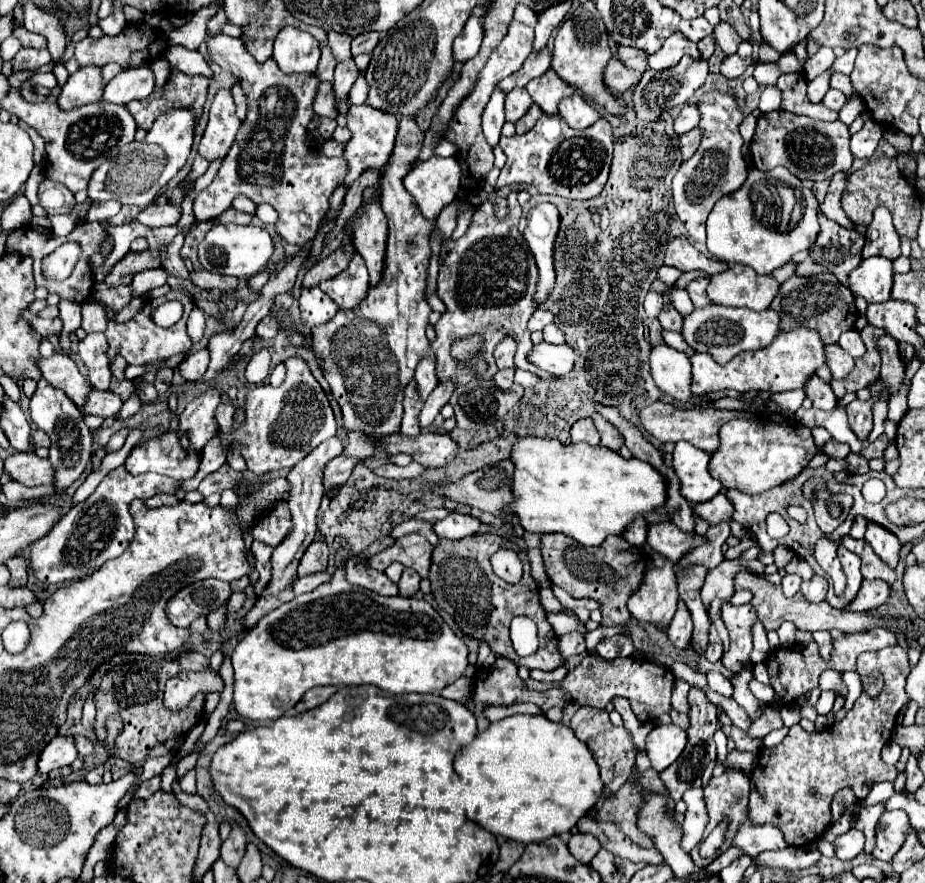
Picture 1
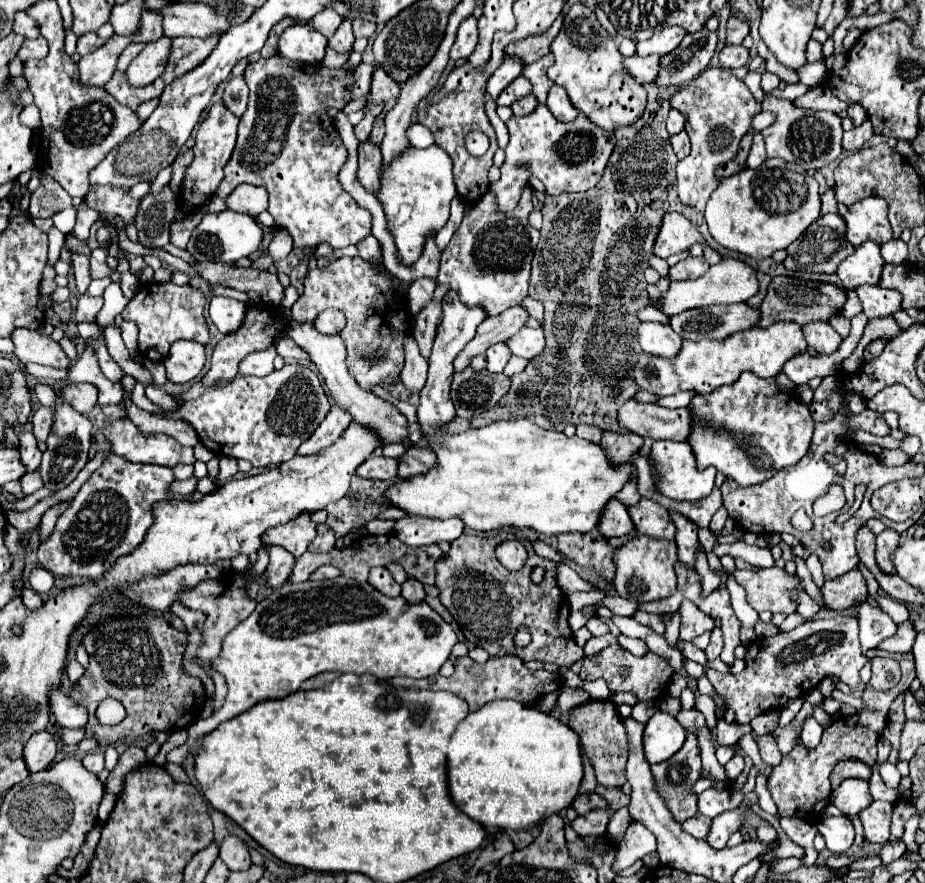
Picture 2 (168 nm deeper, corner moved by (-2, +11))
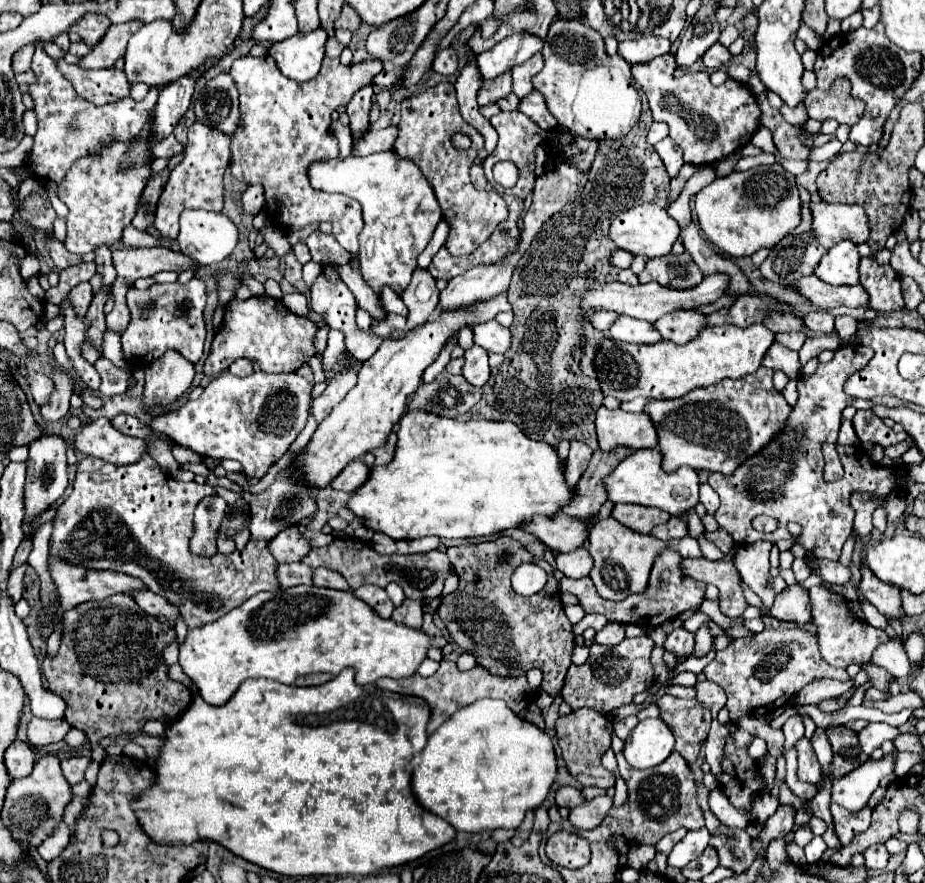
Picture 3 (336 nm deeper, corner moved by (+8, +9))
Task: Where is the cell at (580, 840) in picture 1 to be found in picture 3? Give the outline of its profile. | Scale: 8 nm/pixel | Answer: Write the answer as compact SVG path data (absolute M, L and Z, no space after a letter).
M597 796L593 800L587 800L581 806L571 808L567 820L571 822L571 826L575 830L593 830L603 822L603 818L611 810L611 806L613 806L613 798Z

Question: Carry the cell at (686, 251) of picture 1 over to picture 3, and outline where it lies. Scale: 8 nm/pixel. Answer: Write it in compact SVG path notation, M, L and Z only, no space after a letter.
M641 204L641 206L635 206L635 208L619 214L613 220L611 230L609 230L611 240L619 248L623 248L623 250L627 250L631 254L641 254L647 260L669 254L671 248L673 248L673 244L675 244L675 240L679 238L679 234L681 234L679 224L667 214L665 208L661 208L657 204Z

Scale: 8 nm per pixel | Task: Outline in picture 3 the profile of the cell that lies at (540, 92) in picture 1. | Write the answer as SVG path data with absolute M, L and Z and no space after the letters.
M541 52L531 56L527 62L515 66L511 72L513 72L513 94L517 98L525 98L527 94L533 92L533 84L531 84L531 78L541 72L543 68L543 56Z

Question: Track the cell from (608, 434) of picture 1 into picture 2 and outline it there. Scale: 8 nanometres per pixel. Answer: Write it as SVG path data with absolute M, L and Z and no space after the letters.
M603 432L603 440L601 446L607 454L607 458L615 464L627 464L635 452L641 450L643 446L643 438L641 436L633 436L633 434L613 434L613 432Z

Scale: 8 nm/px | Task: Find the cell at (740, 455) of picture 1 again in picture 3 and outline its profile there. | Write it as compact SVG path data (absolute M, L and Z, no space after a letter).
M761 366L755 374L737 380L723 380L709 388L691 390L683 398L649 402L645 412L651 416L663 454L663 470L675 472L681 466L695 470L733 474L739 462L759 454L775 434L783 434L791 406L773 388L773 370Z

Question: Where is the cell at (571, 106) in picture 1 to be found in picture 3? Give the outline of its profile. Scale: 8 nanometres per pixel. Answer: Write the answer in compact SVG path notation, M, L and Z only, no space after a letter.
M533 90L529 96L525 96L519 104L519 110L523 114L527 114L533 122L537 122L543 130L553 130L557 128L557 122L555 122L555 116L547 110L547 104L543 102L543 96Z

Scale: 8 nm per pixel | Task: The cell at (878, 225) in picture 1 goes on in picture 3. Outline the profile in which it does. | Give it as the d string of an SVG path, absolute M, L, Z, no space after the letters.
M811 204L815 238L821 246L831 248L841 240L853 240L855 244L867 242L869 222L863 206L859 204Z

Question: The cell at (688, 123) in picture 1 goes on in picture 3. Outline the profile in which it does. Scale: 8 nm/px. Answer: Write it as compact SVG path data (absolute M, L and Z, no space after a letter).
M653 122L653 126L649 128L649 134L647 134L647 142L649 144L657 144L659 140L663 140L667 136L669 136L667 124L665 122Z

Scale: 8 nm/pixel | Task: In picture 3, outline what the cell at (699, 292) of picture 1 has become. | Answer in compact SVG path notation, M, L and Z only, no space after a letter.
M685 252L681 256L667 254L661 258L651 258L647 260L645 270L639 274L639 282L659 282L669 288L693 288L703 280L701 270L697 264L691 260L691 256Z

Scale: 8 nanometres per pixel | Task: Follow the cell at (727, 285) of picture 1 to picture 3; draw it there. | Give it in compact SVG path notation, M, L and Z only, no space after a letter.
M709 274L703 278L703 282L691 290L667 290L667 286L659 286L657 282L649 284L639 284L639 286L627 286L621 282L611 282L611 284L595 284L589 292L583 294L583 308L587 310L615 310L619 314L655 322L663 314L671 314L675 310L695 310L705 304L717 302L729 286L729 278L725 274Z

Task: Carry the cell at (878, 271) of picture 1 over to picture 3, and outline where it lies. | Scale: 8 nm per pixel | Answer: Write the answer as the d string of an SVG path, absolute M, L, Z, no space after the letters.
M843 240L821 258L815 276L827 284L859 284L859 260L857 244Z

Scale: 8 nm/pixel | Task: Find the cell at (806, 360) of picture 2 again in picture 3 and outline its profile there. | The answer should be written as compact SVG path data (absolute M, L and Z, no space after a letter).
M771 346L771 350L767 350L765 358L763 358L763 366L773 368L773 370L781 370L785 372L791 380L799 380L801 378L801 362L799 362L799 354L785 348L785 346Z

